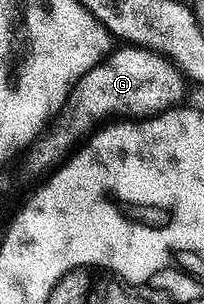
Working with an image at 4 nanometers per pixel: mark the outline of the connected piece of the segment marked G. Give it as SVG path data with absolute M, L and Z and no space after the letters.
M117 46L104 56L102 62L94 65L90 73L82 76L74 89L70 89L62 109L51 120L39 142L31 148L29 165L36 171L44 172L55 168L68 158L85 136L113 117L147 117L181 106L185 102L184 83L184 72L167 56L145 47Z

